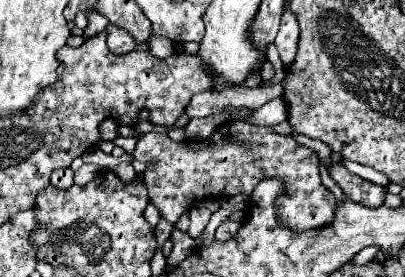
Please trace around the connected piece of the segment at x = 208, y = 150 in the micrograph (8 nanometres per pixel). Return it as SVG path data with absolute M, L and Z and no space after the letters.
M224 108L222 112L228 120L218 126L210 138L174 142L166 132L148 132L138 140L138 148L132 156L144 164L154 162L144 170L144 184L150 202L160 214L176 224L194 202L220 200L236 194L252 196L260 180L276 178L284 184L284 194L276 200L276 218L282 226L294 234L330 226L336 212L336 198L322 184L316 152L300 146L290 136L274 132L272 126L248 122L246 116L254 114L252 108Z

